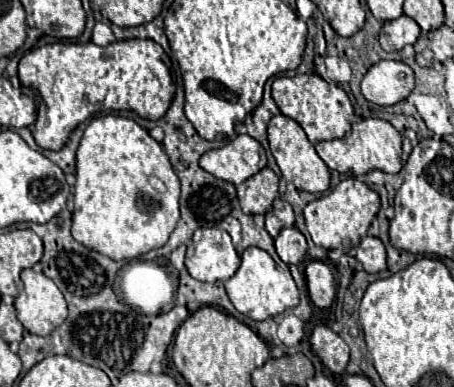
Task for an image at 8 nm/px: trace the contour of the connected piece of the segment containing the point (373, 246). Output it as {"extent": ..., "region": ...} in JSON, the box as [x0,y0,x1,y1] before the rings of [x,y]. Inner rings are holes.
{"extent":[356,236,386,274],"region":[[[366,236],[360,240],[360,246],[356,250],[356,260],[364,266],[366,272],[376,274],[386,270],[386,248],[380,238]]]}

